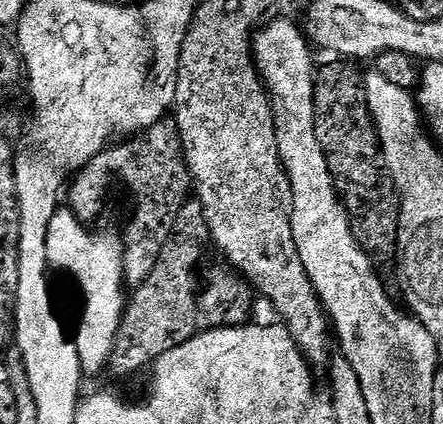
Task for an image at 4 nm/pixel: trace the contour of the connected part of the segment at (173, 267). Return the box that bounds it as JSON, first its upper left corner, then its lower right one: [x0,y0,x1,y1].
[109,199,252,377]

